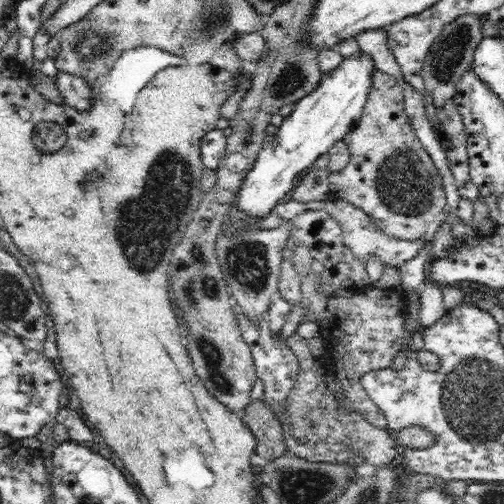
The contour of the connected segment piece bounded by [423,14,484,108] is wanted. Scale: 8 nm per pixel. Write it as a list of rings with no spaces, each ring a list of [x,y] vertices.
[[[477,14],[464,15],[450,22],[440,36],[432,43],[423,64],[424,89],[432,95],[437,108],[444,106],[450,98],[455,96],[456,85],[462,75],[472,67],[472,58],[478,43],[484,38],[482,33],[483,16]]]

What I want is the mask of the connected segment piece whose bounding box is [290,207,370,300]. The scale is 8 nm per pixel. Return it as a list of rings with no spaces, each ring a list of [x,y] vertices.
[[[324,207],[304,211],[301,215],[291,219],[291,221],[294,226],[292,226],[290,233],[290,242],[308,248],[313,259],[322,263],[321,286],[330,298],[336,300],[348,299],[364,293],[370,287],[370,278],[365,264],[356,259],[352,251],[344,245],[340,223],[335,218],[332,218]]]

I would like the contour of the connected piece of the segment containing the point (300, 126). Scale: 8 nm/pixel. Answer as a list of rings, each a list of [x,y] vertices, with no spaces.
[[[361,52],[357,57],[343,57],[339,67],[329,75],[322,74],[316,90],[296,102],[295,109],[283,118],[278,130],[267,136],[257,154],[252,170],[240,185],[236,206],[249,218],[264,218],[276,204],[287,199],[296,179],[312,167],[314,160],[326,154],[334,142],[343,140],[360,120],[372,86],[374,61]]]

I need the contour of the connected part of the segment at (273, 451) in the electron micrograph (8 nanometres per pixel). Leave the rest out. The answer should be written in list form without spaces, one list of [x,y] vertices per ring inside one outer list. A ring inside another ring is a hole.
[[[263,398],[251,400],[241,414],[244,424],[254,433],[254,452],[258,456],[274,459],[286,454],[283,426]]]

